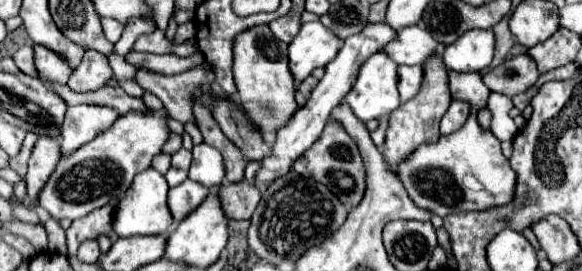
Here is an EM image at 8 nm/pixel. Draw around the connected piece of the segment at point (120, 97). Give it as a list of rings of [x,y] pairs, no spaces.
[[[45,83],[47,87],[51,87],[53,91],[57,91],[57,95],[61,95],[67,105],[105,105],[105,107],[113,107],[115,111],[119,111],[121,115],[125,111],[138,110],[146,111],[148,107],[141,99],[127,95],[121,87],[101,87],[93,93],[75,93],[73,89],[69,89],[67,85],[61,83]]]

